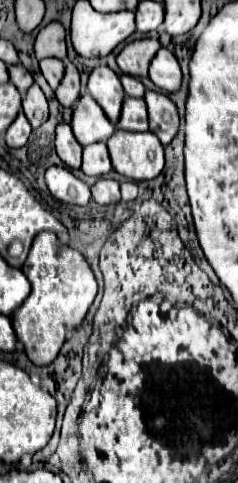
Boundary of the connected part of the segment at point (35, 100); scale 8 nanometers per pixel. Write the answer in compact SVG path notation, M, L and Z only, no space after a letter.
M32 84L30 90L26 92L26 96L22 100L22 110L24 110L26 118L30 120L32 128L38 128L38 126L42 126L46 122L46 118L48 118L48 102L46 102L46 96L40 90L38 84Z

